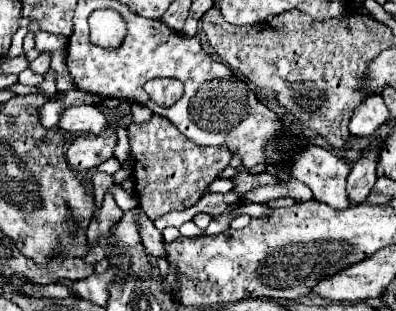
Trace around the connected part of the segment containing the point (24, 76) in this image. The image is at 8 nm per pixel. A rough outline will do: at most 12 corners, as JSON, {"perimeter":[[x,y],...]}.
{"perimeter":[[28,68],[18,75],[23,85],[37,86],[43,81],[43,75]]}

